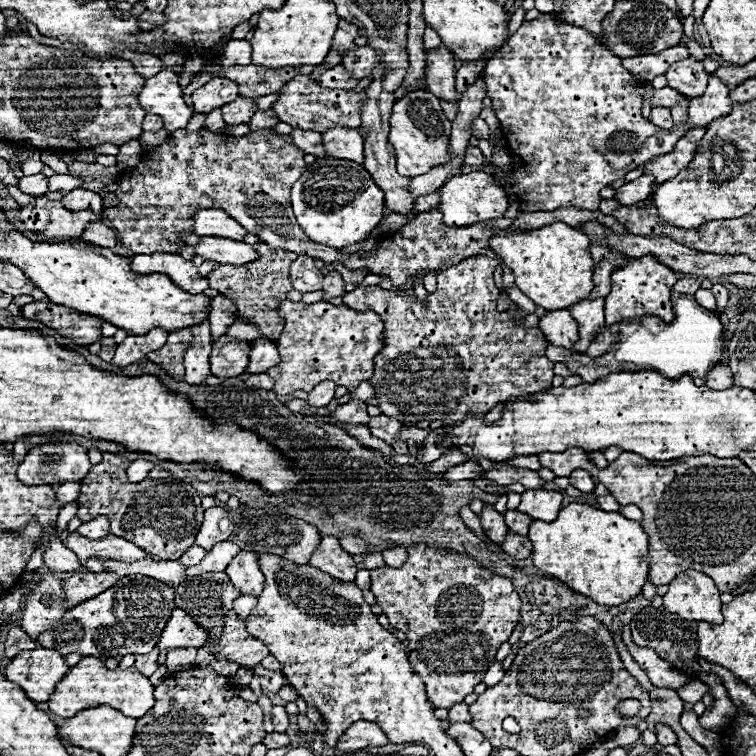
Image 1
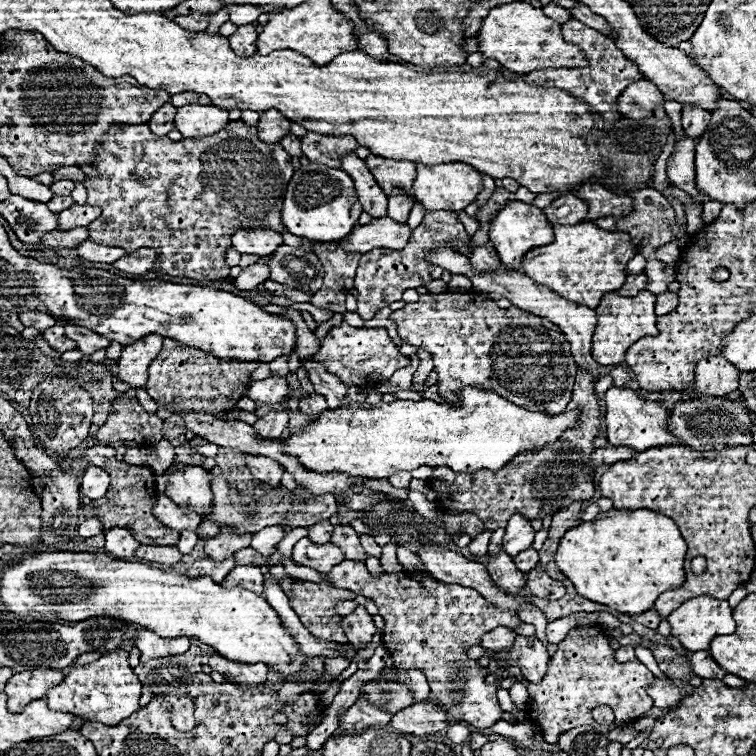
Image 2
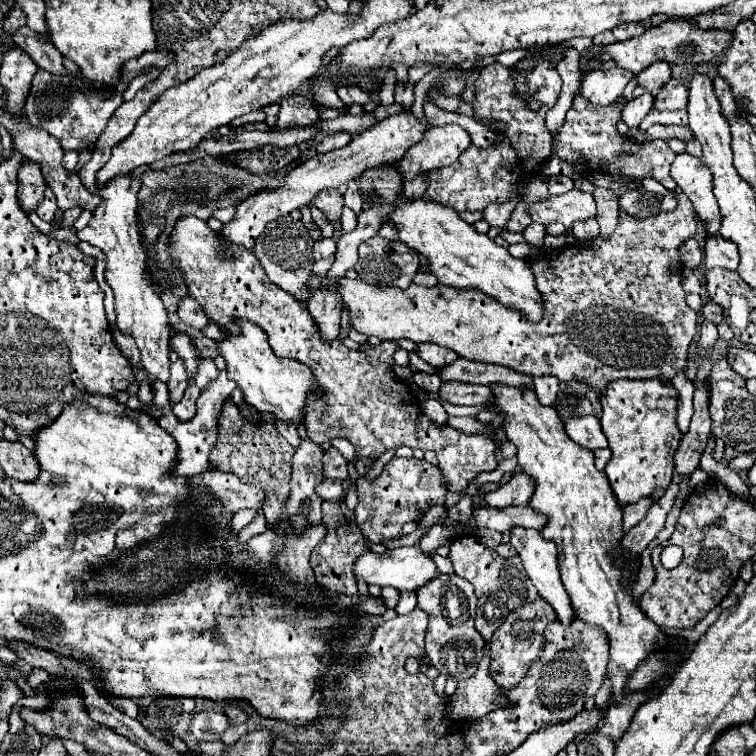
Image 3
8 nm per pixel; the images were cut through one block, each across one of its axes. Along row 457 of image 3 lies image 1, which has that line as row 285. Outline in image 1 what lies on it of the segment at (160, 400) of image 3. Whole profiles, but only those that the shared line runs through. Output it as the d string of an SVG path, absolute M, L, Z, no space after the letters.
M154 252L154 254L136 254L130 258L132 270L138 274L166 274L170 280L190 294L202 294L208 288L208 278L202 278L196 266L190 260L184 260L180 254Z

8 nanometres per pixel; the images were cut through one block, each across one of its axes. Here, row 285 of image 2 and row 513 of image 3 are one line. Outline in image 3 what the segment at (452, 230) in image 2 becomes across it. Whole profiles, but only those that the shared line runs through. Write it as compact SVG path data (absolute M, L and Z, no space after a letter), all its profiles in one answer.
M394 456L374 480L358 476L358 506L354 510L356 522L370 544L388 544L402 538L402 526L424 516L438 500L446 496L446 492L448 482L438 466L418 458Z

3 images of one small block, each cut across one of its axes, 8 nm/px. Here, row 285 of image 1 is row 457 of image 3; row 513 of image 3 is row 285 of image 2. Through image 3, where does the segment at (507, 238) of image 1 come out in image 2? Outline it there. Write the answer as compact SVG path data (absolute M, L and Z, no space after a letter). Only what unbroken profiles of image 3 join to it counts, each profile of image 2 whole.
M582 222L576 226L556 226L554 242L546 246L532 248L522 258L522 270L536 284L550 288L562 298L596 308L606 292L620 290L626 276L626 264L636 254L634 244L626 232L606 232L592 222Z

